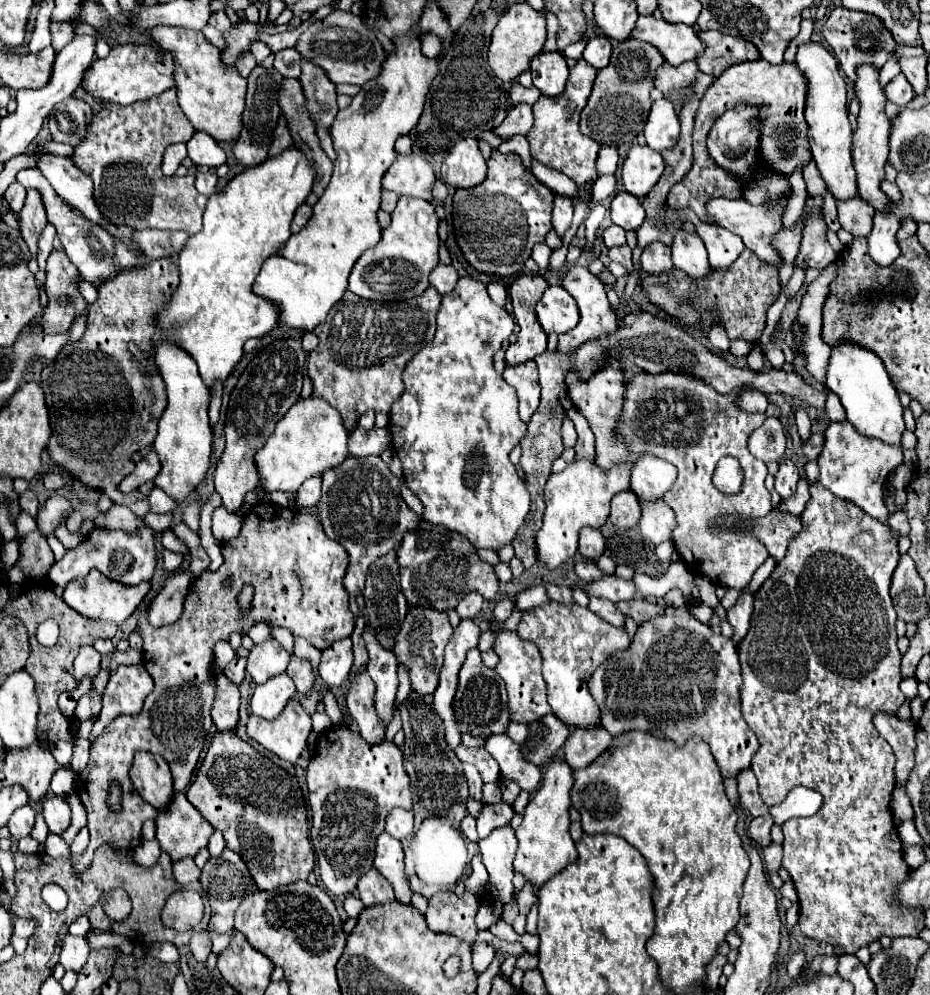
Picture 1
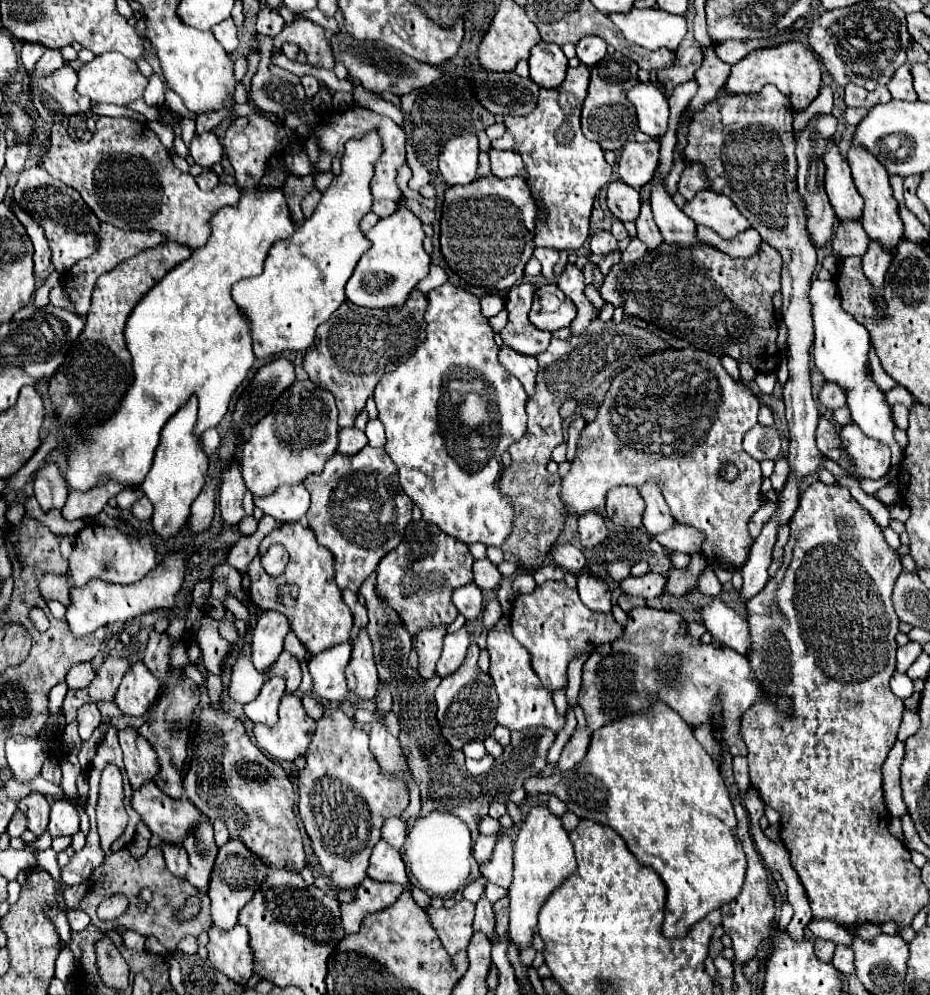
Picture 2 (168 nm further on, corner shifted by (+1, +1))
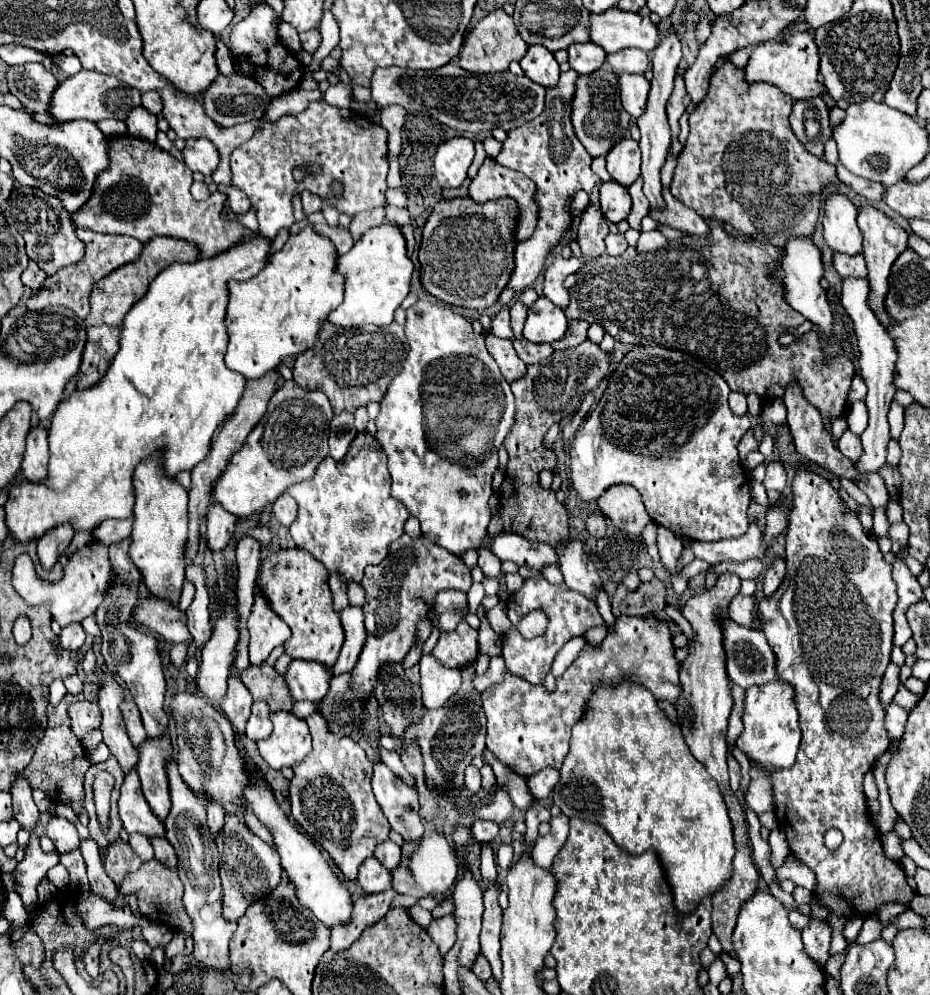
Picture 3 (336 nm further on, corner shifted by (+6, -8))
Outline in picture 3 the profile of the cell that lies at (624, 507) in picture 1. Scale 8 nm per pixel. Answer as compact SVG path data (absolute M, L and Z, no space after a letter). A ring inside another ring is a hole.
M626 484L610 486L598 498L598 508L616 528L626 534L640 534L644 526L650 524L650 516L642 504L640 494Z

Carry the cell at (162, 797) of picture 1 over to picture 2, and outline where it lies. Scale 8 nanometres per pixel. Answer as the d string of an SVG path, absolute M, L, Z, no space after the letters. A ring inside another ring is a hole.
M127 727L117 731L119 745L123 749L123 761L125 761L125 771L131 781L133 789L139 789L143 781L153 779L159 771L157 765L157 755L151 749L151 745L137 733L137 729Z

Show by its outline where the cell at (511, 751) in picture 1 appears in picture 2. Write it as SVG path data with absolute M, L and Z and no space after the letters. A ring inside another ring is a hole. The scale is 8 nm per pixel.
M649 701L651 703L651 709L647 709L645 713L631 713L631 715L625 715L617 721L611 721L607 725L603 725L601 729L597 729L593 735L591 735L591 743L589 743L589 749L583 757L583 761L579 765L575 765L573 769L565 771L565 773L557 773L557 775L551 775L551 777L531 777L531 781L527 781L527 793L529 795L557 795L567 807L569 811L573 811L579 819L591 819L591 821L599 821L603 825L609 825L613 827L627 843L629 851L637 857L639 863L647 865L647 867L653 867L663 883L667 885L667 903L665 903L665 923L663 923L663 933L665 937L683 937L687 935L689 927L703 919L709 911L713 909L719 909L719 905L723 905L725 901L731 901L733 897L739 895L739 889L743 887L743 877L745 877L745 869L747 869L747 863L745 863L745 853L741 849L741 841L737 837L737 819L735 819L735 811L733 811L733 805L731 805L731 799L729 799L729 791L723 783L723 777L719 773L719 767L715 765L715 761L711 759L711 755L701 747L701 743L695 739L693 735L693 729L681 719L679 713L675 713L671 707L667 707L663 701Z

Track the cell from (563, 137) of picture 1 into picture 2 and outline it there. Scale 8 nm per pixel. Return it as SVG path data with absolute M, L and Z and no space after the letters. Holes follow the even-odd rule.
M579 65L575 69L567 71L565 81L559 85L559 89L541 89L537 107L533 113L525 115L525 117L513 117L507 115L505 117L505 135L501 139L491 141L493 149L507 149L507 151L515 151L523 157L525 167L529 171L529 189L531 195L535 199L537 205L545 207L545 211L537 211L535 217L535 237L533 243L535 247L551 247L551 249L579 249L585 239L589 237L589 217L591 217L591 207L595 201L597 191L607 185L611 181L611 167L607 165L607 161L603 159L603 149L601 145L589 141L583 131L581 131L581 107L587 95L587 87L589 87L589 67L587 65Z

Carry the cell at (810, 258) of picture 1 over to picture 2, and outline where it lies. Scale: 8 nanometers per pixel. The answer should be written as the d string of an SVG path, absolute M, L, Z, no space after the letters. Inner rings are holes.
M813 115L809 119L809 123L801 129L799 137L797 137L797 161L799 161L799 171L797 171L797 185L799 185L799 193L801 197L807 201L807 215L809 215L809 233L815 241L815 247L823 247L833 233L833 221L835 221L835 213L831 209L829 197L825 193L825 165L823 165L823 153L827 149L827 145L835 139L837 133L837 119L833 115Z

